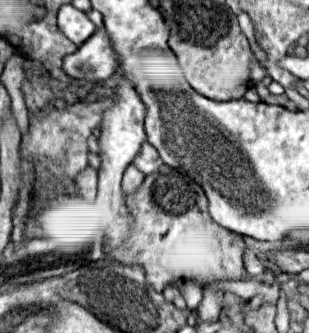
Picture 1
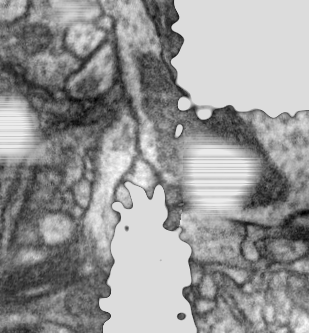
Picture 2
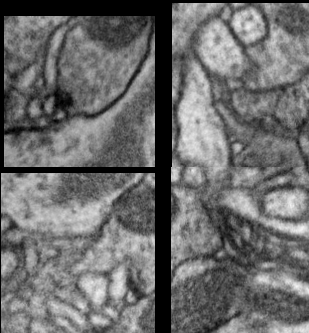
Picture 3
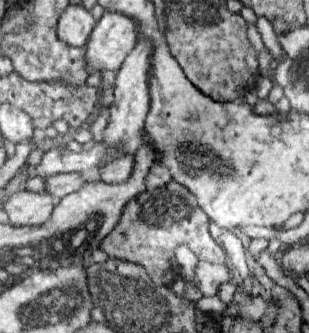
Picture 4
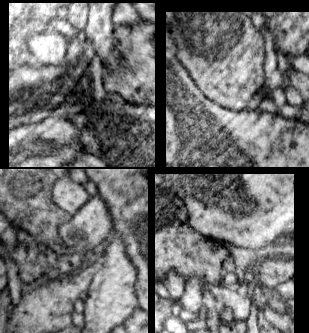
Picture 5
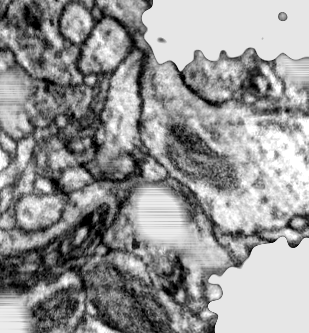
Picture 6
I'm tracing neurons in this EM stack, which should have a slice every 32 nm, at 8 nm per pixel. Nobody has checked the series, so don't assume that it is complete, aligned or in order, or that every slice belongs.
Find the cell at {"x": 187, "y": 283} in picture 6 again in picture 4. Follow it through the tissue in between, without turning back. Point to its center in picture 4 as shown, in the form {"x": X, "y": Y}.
{"x": 189, "y": 263}

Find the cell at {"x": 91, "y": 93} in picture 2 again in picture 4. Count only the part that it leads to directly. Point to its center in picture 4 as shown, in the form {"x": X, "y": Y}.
{"x": 115, "y": 37}

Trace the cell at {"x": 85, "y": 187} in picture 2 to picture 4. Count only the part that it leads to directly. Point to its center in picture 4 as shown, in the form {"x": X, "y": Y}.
{"x": 59, "y": 187}

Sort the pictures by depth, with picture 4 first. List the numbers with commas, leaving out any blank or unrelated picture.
4, 6, 3, 5, 1, 2

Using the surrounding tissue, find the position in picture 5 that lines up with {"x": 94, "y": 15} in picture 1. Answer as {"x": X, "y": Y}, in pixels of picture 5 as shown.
{"x": 89, "y": 185}

